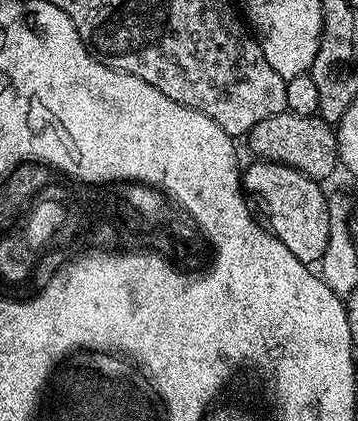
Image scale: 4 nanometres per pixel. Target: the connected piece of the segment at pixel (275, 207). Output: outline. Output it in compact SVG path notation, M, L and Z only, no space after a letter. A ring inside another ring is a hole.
M261 159L251 160L251 165L241 170L242 187L247 194L256 196L262 200L262 205L266 208L268 228L275 237L296 255L304 264L313 266L321 262L324 251L328 247L328 235L330 234L330 216L328 215L328 193L319 182L308 179L300 171L296 171L287 165L278 165L275 161L264 161Z

